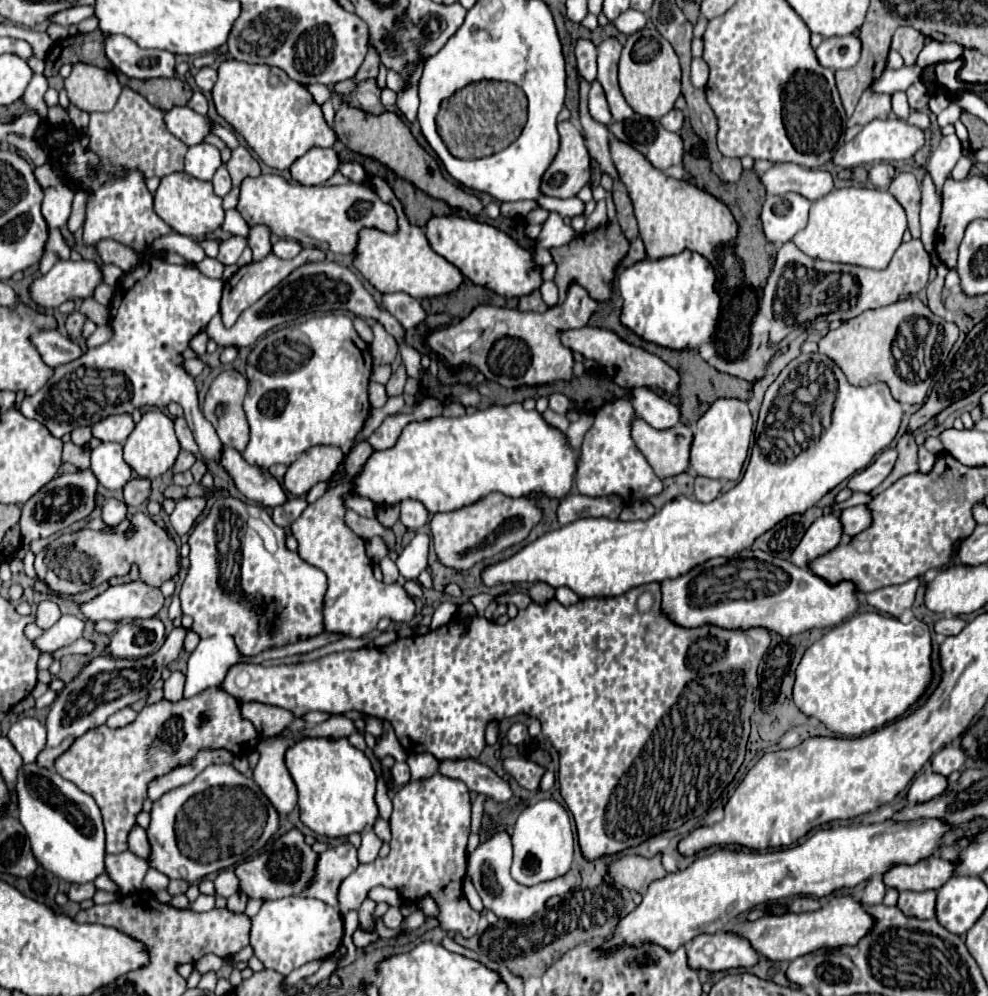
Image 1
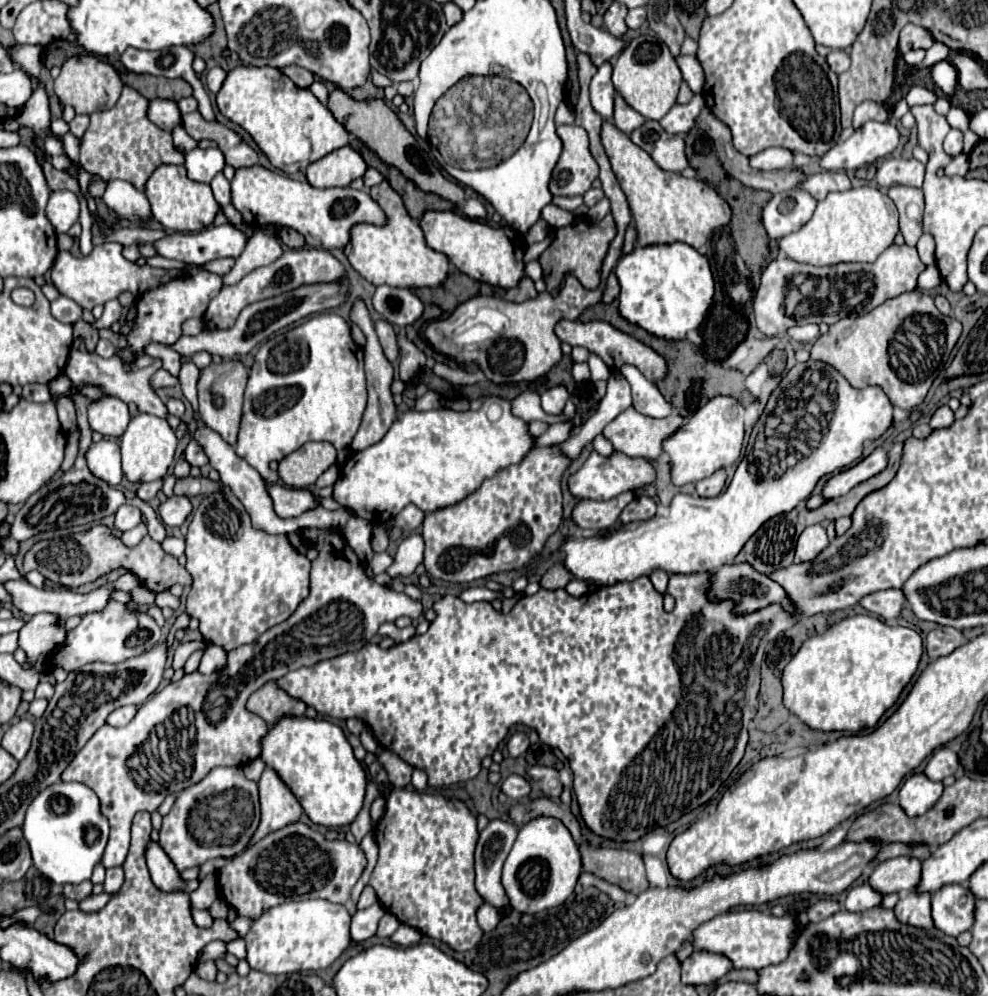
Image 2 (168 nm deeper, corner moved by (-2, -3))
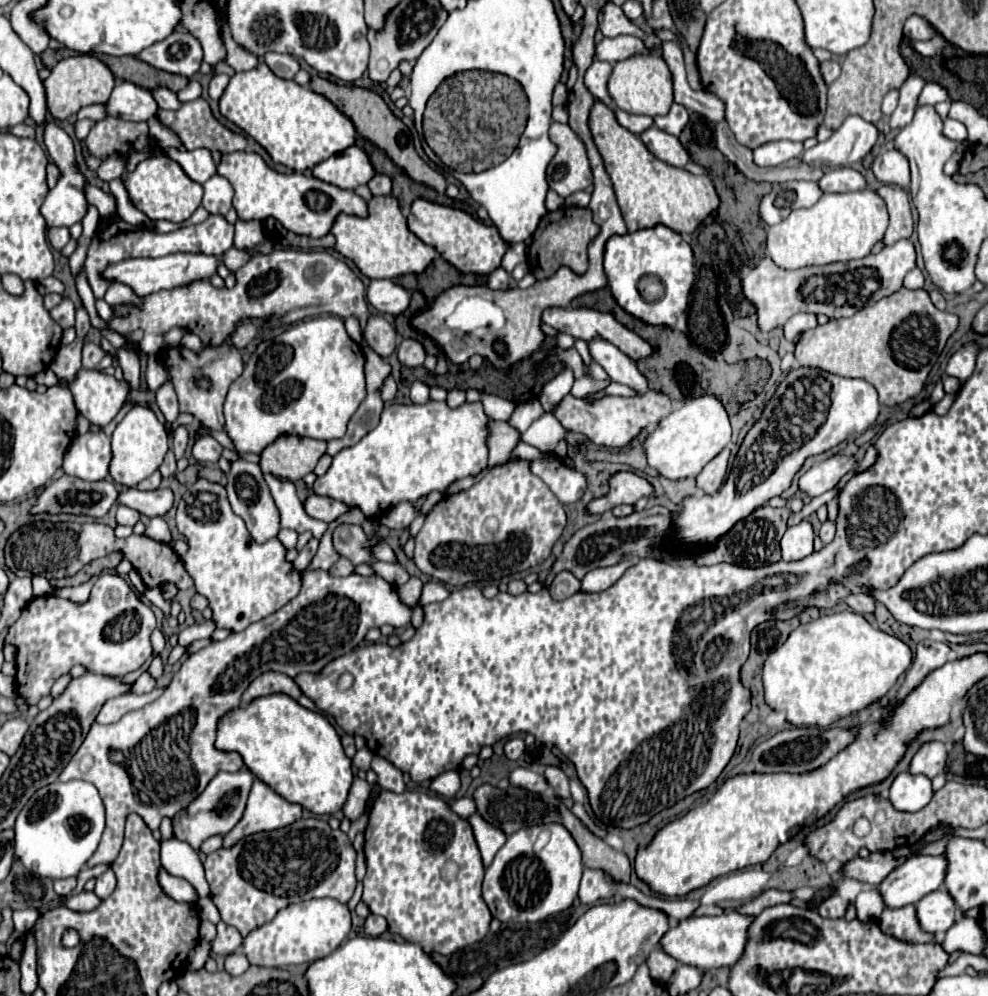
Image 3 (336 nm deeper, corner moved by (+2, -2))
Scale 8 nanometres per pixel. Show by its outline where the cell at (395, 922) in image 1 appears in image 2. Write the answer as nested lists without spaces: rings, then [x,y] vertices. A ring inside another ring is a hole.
[[[386,913],[382,919],[380,919],[380,925],[378,925],[378,937],[390,937],[396,929],[400,927],[400,921],[398,917],[394,917],[392,913]]]

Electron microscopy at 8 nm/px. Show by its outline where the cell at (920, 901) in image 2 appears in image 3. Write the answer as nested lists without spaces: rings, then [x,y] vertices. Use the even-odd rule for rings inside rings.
[[[902,906],[896,910],[886,908],[878,918],[878,926],[888,936],[894,936],[896,940],[906,940],[908,944],[922,944],[936,940],[934,934],[928,934],[920,928],[914,906]]]

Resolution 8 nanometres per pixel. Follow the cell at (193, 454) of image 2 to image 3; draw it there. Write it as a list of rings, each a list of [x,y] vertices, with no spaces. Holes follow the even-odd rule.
[[[204,436],[194,444],[192,454],[200,464],[218,464],[222,456],[222,444],[210,436]]]

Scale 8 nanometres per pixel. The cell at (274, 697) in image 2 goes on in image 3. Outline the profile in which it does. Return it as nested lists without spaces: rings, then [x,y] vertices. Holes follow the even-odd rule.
[[[264,672],[256,680],[252,680],[252,684],[246,688],[246,692],[242,694],[240,706],[246,706],[248,702],[252,702],[258,696],[266,696],[266,694],[274,694],[274,692],[288,694],[294,700],[298,700],[302,694],[298,684],[290,676],[286,676],[282,672]]]

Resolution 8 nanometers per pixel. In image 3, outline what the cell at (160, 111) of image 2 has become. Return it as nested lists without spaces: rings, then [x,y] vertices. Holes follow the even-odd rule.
[[[126,80],[114,86],[114,92],[110,94],[110,100],[104,106],[110,116],[134,122],[146,122],[156,116],[158,110],[158,104],[152,98],[150,90]]]

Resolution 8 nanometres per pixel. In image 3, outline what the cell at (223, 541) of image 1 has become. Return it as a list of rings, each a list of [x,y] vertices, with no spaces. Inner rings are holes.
[[[198,478],[194,484],[188,484],[176,508],[176,526],[188,538],[190,546],[186,556],[182,558],[184,568],[192,576],[196,592],[208,598],[218,628],[230,628],[232,632],[240,632],[250,624],[274,614],[300,592],[300,574],[292,572],[292,564],[286,562],[286,548],[276,538],[268,540],[266,544],[254,542],[246,530],[244,520],[236,516],[230,508],[226,488],[222,484],[204,478]]]

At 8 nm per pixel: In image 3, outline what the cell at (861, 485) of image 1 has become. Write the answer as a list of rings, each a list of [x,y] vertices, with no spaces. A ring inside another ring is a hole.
[[[830,456],[818,464],[814,464],[808,472],[804,472],[798,480],[798,490],[808,494],[810,498],[820,496],[822,492],[834,488],[838,484],[838,480],[852,470],[858,464],[858,460],[854,456]]]

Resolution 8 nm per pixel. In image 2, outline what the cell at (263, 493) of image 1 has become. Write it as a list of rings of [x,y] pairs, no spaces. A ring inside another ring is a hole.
[[[274,483],[274,485],[266,485],[266,491],[272,497],[276,515],[282,519],[298,517],[300,513],[316,505],[316,497],[308,489],[290,489],[290,487],[282,487],[280,483]]]

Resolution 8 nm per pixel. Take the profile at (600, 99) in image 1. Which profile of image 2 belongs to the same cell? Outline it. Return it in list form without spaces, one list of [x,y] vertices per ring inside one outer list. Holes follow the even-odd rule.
[[[604,63],[598,67],[598,73],[590,83],[592,107],[604,121],[612,119],[612,109],[614,109],[614,85],[610,75],[612,75],[612,67],[610,63]]]

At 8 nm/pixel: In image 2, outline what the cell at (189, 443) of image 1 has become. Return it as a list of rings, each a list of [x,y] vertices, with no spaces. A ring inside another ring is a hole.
[[[72,349],[70,351],[70,357],[68,357],[68,363],[66,363],[66,375],[70,377],[72,383],[90,383],[90,385],[98,385],[102,387],[104,391],[110,391],[114,397],[122,399],[124,403],[136,403],[138,409],[142,413],[150,413],[150,415],[156,415],[156,417],[162,417],[168,421],[168,425],[172,429],[178,429],[178,425],[182,423],[180,417],[174,417],[168,413],[166,405],[160,401],[160,397],[156,395],[156,391],[152,389],[150,385],[150,377],[154,375],[154,371],[160,367],[160,359],[156,359],[156,363],[152,367],[146,367],[146,369],[140,369],[140,371],[126,371],[120,357],[110,357],[110,359],[102,359],[98,357],[96,353],[88,353],[88,351],[80,351],[80,349]]]

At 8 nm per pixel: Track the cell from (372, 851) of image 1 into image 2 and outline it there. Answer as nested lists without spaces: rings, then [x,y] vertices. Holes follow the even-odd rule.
[[[296,821],[248,847],[218,871],[220,893],[238,915],[258,919],[266,909],[300,899],[326,899],[346,903],[354,883],[366,867],[366,855],[348,841],[326,841],[322,833]]]

